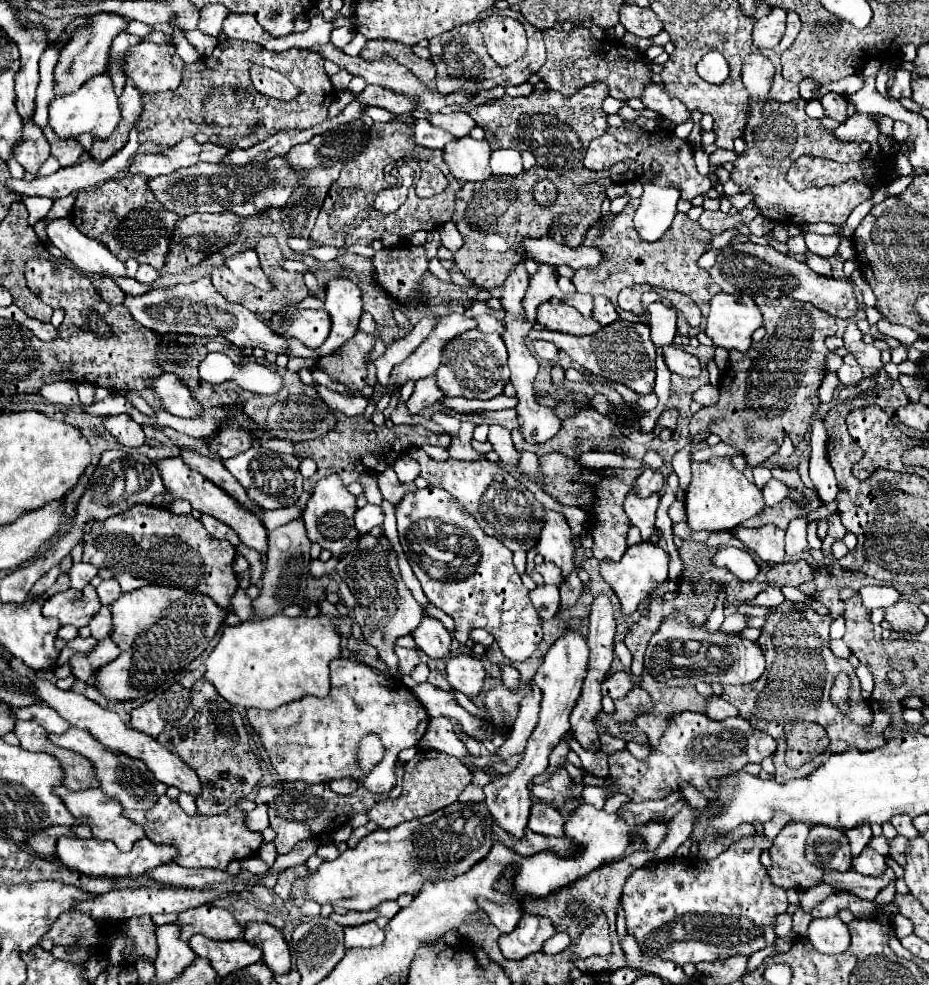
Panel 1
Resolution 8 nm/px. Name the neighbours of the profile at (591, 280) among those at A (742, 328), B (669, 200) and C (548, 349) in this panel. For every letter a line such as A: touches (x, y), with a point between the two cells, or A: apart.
A: touches (708, 303)
B: touches (639, 233)
C: apart

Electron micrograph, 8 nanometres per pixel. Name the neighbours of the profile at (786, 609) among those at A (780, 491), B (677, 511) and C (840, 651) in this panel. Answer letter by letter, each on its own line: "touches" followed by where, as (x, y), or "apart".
A: apart
B: apart
C: touches (834, 654)

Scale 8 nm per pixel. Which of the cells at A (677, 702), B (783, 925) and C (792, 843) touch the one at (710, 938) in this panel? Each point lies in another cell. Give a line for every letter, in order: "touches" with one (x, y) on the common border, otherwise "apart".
A: apart
B: touches (775, 923)
C: touches (774, 882)

